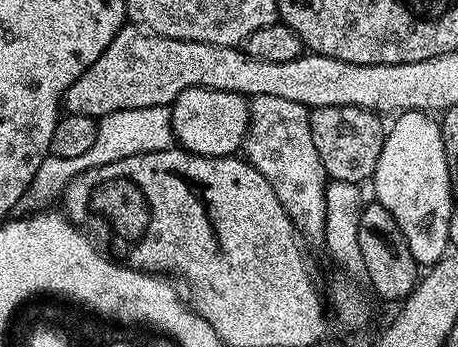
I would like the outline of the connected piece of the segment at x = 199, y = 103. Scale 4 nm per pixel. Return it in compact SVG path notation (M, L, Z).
M205 86L186 88L171 104L172 137L183 149L207 158L227 158L241 149L248 131L249 99L243 94L211 90Z

